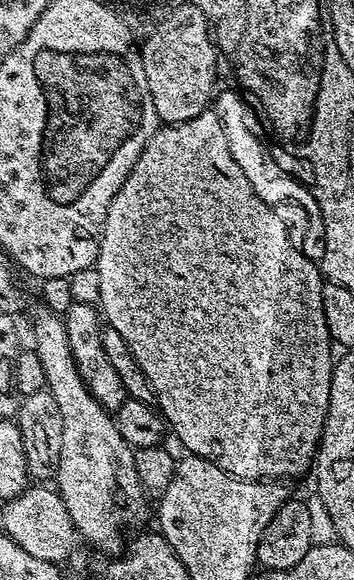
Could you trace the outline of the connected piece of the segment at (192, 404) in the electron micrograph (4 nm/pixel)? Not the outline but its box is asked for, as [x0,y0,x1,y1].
[94,108,334,482]

